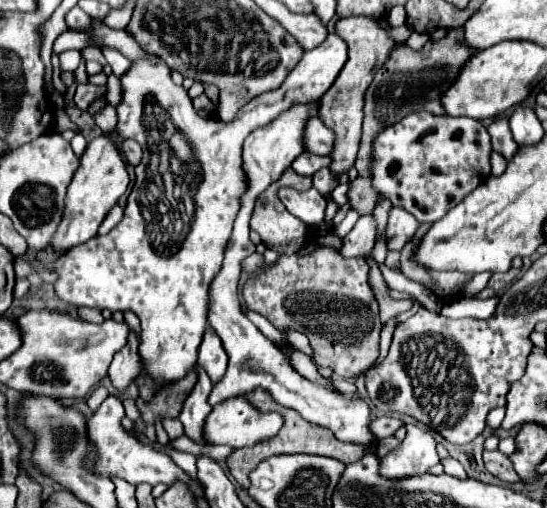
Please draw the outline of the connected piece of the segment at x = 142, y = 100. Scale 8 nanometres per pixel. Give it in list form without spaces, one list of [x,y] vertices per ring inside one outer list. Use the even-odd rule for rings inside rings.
[[[330,33],[322,45],[304,53],[278,89],[252,97],[238,111],[238,117],[228,123],[190,113],[186,109],[190,105],[188,93],[184,87],[172,83],[168,65],[158,57],[132,63],[122,77],[124,99],[118,105],[116,131],[120,131],[122,137],[134,137],[146,151],[148,127],[158,121],[154,117],[156,107],[162,109],[194,147],[202,173],[196,193],[182,193],[182,189],[178,189],[178,195],[186,195],[190,201],[186,203],[172,197],[172,205],[162,211],[164,205],[158,205],[162,199],[150,191],[146,179],[150,155],[150,151],[146,151],[142,165],[136,167],[136,183],[128,195],[124,219],[108,235],[92,237],[70,249],[58,261],[50,263],[48,269],[58,271],[54,289],[60,299],[78,308],[86,305],[112,312],[130,309],[138,315],[142,327],[138,345],[138,355],[142,355],[140,373],[154,381],[156,391],[186,377],[198,359],[198,345],[208,327],[208,285],[222,265],[224,247],[240,207],[238,199],[246,189],[246,175],[242,171],[244,139],[260,125],[268,125],[278,113],[290,109],[290,105],[306,105],[306,101],[322,97],[346,59],[346,43]],[[178,99],[186,107],[178,109]]]

